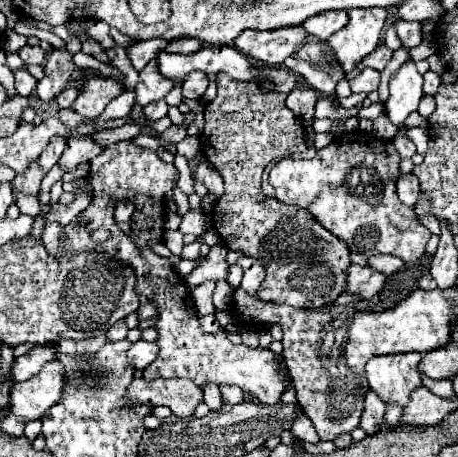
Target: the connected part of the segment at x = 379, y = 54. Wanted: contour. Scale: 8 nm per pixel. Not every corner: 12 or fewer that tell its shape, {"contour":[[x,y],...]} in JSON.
{"contour":[[378,44],[354,72],[346,78],[352,80],[364,68],[384,70],[392,58],[392,50],[386,44]]}

